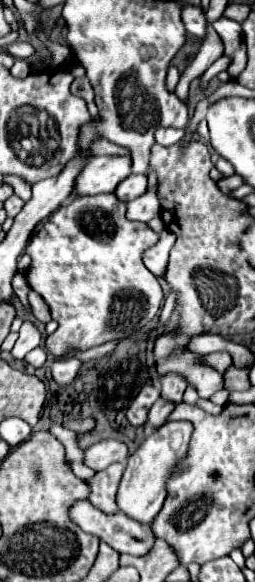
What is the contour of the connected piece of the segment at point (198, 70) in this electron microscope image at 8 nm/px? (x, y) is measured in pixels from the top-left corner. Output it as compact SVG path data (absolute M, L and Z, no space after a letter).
M206 23L206 37L202 41L202 47L198 51L198 55L194 57L194 61L190 63L190 67L182 73L180 77L180 83L176 87L176 97L180 97L186 105L188 105L188 85L192 79L200 77L216 59L220 59L224 55L224 43L222 39L218 37L218 33L214 31L212 25Z

